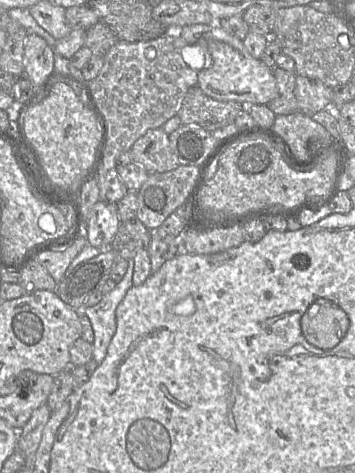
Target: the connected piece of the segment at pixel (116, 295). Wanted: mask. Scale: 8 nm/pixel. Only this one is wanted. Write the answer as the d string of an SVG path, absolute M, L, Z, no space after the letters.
M127 254L127 261L127 271L112 291L104 294L102 300L96 305L76 309L80 314L85 314L91 322L94 332L93 359L98 365L104 360L108 346L116 331L116 308L126 292L133 286L133 254Z

